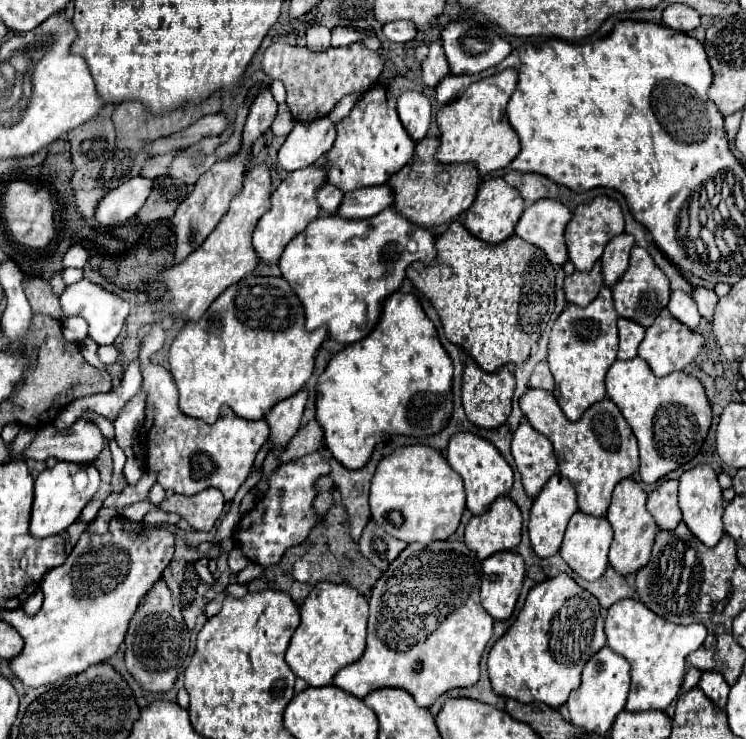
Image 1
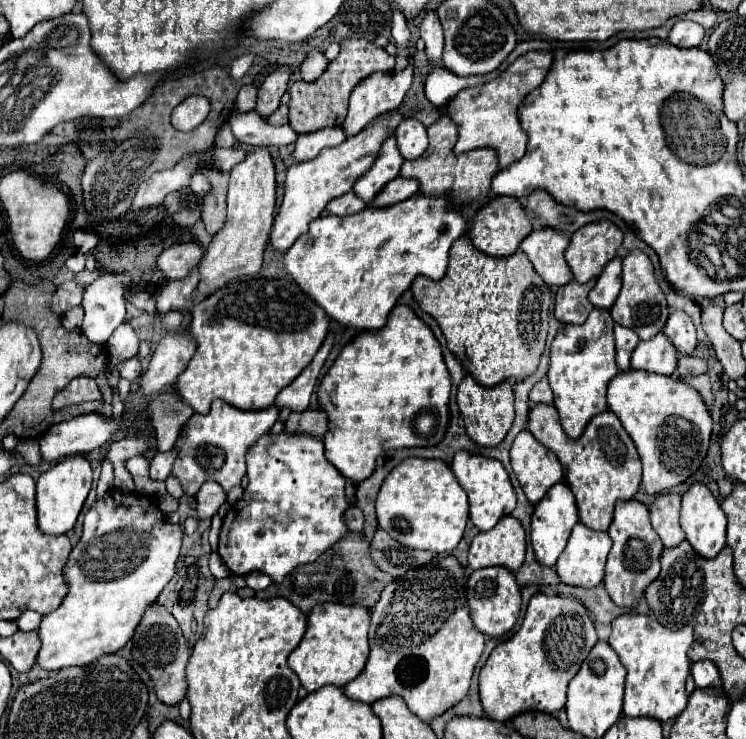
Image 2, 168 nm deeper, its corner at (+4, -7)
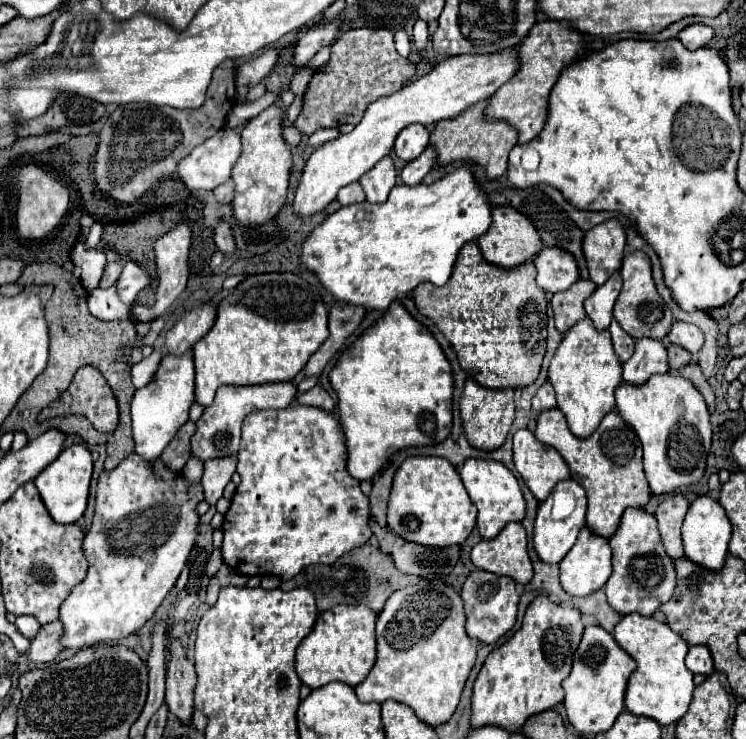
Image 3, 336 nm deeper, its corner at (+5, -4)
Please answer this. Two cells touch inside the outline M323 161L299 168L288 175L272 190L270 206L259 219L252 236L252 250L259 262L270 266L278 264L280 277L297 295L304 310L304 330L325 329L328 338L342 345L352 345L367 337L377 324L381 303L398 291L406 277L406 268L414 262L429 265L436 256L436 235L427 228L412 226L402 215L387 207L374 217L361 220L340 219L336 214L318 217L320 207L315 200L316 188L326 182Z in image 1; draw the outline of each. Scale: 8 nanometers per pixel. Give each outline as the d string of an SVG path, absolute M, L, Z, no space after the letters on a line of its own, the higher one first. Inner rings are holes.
M323 161L299 168L288 175L283 175L282 181L272 190L270 206L259 219L252 236L252 250L255 250L259 262L268 263L270 266L278 264L281 253L286 243L291 241L297 233L304 231L319 215L320 207L315 200L316 188L326 182L326 168Z
M392 206L368 219L340 219L336 214L316 217L304 231L286 243L278 261L280 277L287 281L303 306L304 330L310 332L325 329L328 338L345 346L367 337L377 324L383 300L402 285L406 268L414 262L429 265L435 259L436 238L432 230L412 226L411 222L392 210Z

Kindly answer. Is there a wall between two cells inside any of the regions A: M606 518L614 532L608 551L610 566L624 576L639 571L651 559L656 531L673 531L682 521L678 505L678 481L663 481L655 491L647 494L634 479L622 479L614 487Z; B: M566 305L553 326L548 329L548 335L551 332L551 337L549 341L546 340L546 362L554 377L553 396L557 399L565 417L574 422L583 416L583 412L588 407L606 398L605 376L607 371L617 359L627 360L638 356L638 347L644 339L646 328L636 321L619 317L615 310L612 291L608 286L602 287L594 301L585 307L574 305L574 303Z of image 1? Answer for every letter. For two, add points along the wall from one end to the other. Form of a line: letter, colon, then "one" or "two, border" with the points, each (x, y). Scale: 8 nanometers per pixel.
A: two, border (648, 494), (645, 501), (646, 510), (660, 528)
B: two, border (619, 317), (616, 323), (617, 358)

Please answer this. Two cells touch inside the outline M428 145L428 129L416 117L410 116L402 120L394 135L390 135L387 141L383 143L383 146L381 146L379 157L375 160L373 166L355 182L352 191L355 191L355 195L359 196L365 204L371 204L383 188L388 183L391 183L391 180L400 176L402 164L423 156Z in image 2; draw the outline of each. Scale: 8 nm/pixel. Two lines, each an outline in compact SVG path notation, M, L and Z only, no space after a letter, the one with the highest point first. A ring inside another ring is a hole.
M413 116L399 123L394 136L397 149L406 161L415 160L423 156L429 145L428 129Z
M390 135L381 146L379 157L373 166L355 182L352 191L355 191L355 195L359 196L365 204L371 204L391 180L400 176L404 162L406 160L397 149L395 136Z

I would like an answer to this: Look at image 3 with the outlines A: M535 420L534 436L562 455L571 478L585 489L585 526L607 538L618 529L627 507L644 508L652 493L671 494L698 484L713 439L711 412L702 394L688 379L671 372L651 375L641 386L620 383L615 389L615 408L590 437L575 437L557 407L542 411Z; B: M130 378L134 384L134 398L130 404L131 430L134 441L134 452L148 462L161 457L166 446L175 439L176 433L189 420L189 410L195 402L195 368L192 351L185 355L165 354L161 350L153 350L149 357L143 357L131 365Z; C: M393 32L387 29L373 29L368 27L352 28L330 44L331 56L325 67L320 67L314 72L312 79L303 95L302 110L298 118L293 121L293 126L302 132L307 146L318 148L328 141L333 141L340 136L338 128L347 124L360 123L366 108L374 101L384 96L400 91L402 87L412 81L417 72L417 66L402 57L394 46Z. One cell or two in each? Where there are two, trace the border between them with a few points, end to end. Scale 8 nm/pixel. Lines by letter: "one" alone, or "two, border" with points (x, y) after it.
A: two, border (614, 408), (619, 416), (632, 427), (641, 444), (643, 473), (651, 493)
B: two, border (164, 353), (150, 380), (144, 386), (135, 389)
C: two, border (337, 128), (321, 127), (305, 137)

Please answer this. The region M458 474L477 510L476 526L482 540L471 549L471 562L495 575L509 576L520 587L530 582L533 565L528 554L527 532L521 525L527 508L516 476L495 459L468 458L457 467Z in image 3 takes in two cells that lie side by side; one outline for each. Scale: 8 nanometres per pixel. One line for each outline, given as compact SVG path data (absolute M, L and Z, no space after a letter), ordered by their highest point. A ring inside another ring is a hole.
M468 458L457 467L458 474L477 510L476 526L483 539L495 539L511 522L522 522L527 505L516 476L495 459Z
M511 522L495 539L483 539L471 549L471 562L495 575L509 576L520 587L530 582L533 565L528 554L527 532L521 522Z

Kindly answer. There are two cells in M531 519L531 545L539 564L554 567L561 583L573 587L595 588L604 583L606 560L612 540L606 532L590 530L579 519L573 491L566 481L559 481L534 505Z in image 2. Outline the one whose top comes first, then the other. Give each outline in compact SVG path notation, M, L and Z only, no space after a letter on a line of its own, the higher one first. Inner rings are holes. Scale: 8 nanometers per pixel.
M559 481L547 491L545 497L538 504L534 505L534 509L530 524L530 541L535 552L535 559L543 566L554 567L557 559L565 550L571 531L580 521L576 498L566 481Z
M581 521L571 531L565 550L554 566L561 583L573 587L595 588L604 583L606 560L612 547L612 540L606 532L590 530Z

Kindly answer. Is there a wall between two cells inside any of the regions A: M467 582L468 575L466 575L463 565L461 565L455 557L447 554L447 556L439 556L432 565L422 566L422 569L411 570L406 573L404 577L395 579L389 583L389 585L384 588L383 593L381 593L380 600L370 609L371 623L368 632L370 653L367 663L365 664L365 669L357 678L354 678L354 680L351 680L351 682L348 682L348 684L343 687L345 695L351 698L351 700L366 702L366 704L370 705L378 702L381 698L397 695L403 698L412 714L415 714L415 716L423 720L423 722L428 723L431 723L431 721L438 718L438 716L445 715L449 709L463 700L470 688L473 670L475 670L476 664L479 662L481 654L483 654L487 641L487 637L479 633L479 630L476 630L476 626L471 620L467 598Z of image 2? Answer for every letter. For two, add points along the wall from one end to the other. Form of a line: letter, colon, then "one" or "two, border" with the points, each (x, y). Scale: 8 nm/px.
A: one

